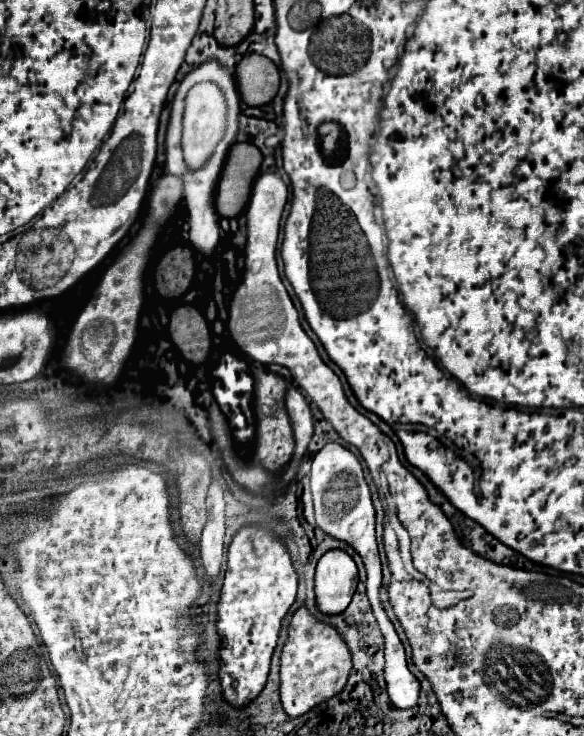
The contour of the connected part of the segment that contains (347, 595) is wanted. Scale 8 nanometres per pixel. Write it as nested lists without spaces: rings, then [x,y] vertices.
[[[331,550],[317,562],[315,602],[323,614],[341,614],[357,588],[357,566],[343,550]]]

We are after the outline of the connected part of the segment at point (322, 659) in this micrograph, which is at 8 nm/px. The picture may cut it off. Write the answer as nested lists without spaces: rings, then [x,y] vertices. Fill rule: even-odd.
[[[301,606],[289,624],[289,638],[281,652],[281,704],[289,718],[297,718],[321,702],[337,696],[347,684],[351,672],[351,652],[333,626],[317,622],[305,606]]]

